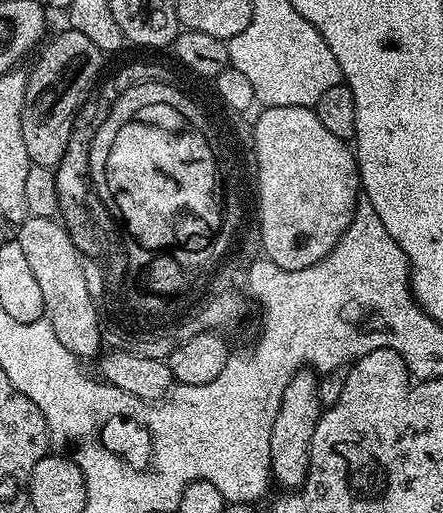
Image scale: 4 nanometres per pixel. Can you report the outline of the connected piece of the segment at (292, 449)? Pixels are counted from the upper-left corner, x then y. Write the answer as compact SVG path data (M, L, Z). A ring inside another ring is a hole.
M308 368L298 370L296 376L289 381L283 392L283 400L279 404L279 412L275 412L275 424L271 424L271 468L272 481L277 482L286 491L292 492L305 483L309 474L309 453L311 452L311 436L315 436L315 424L321 419L322 404L317 387L318 375Z

